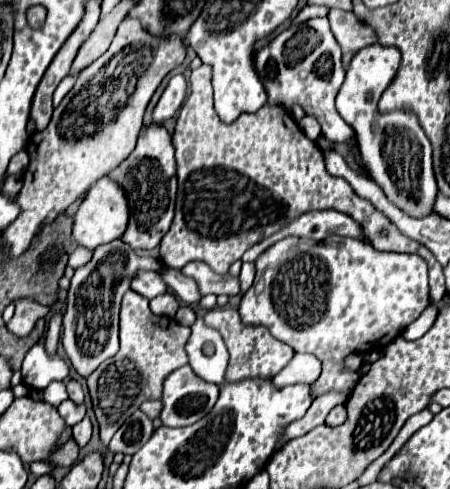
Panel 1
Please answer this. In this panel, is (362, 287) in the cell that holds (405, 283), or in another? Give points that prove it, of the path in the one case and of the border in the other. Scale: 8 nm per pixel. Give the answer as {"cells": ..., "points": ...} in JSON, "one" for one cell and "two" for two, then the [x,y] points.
{"cells":"one","points":[[380,295]]}

